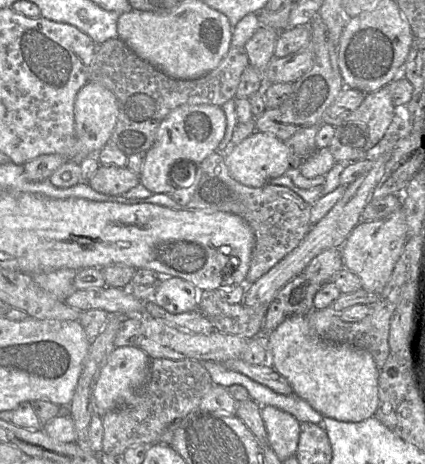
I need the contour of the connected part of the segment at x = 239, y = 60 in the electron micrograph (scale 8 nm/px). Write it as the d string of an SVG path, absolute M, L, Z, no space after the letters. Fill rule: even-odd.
M117 37L97 46L88 82L97 82L114 94L118 117L109 142L129 156L151 148L161 121L175 108L181 105L221 107L234 99L240 77L248 65L245 48L231 46L219 65L206 75L193 80L176 80L140 59Z

